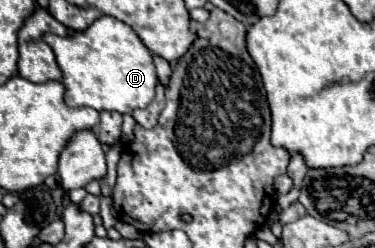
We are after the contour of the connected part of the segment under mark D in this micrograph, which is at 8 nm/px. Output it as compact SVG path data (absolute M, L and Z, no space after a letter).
M102 16L86 30L72 32L68 38L46 34L44 40L54 50L58 66L64 72L64 100L68 106L130 114L136 108L146 108L154 100L158 84L154 58L128 24L112 16Z

